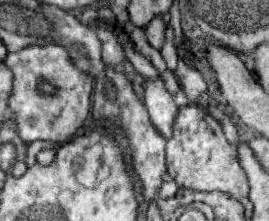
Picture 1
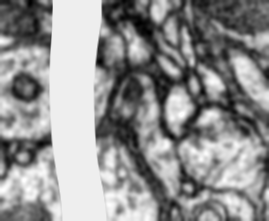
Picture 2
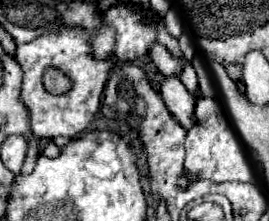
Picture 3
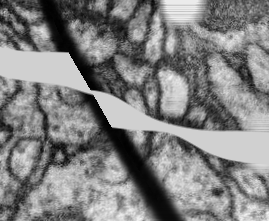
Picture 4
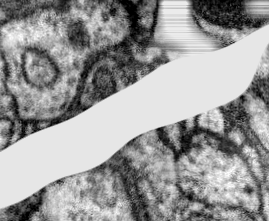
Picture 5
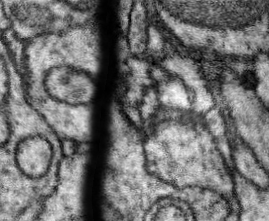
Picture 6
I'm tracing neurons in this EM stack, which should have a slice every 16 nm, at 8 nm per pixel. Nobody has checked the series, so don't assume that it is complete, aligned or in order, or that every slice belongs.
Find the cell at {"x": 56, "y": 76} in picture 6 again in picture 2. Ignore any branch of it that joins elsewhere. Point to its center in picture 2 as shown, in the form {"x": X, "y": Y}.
{"x": 26, "y": 90}

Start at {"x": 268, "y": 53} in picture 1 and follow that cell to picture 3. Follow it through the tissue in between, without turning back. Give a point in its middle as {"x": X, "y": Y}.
{"x": 263, "y": 88}

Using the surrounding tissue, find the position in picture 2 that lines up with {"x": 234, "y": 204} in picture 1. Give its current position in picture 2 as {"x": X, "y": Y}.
{"x": 245, "y": 204}

